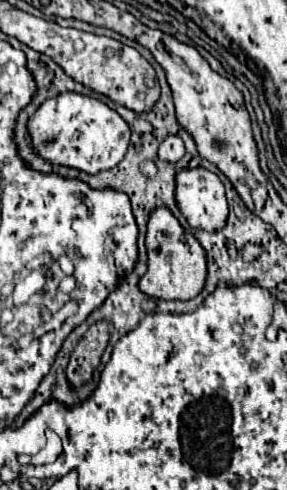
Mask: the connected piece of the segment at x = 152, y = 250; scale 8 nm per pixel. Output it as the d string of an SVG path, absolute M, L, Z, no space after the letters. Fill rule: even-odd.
M159 206L151 216L147 232L147 254L147 274L139 282L139 288L145 290L145 294L163 300L191 300L203 290L207 278L205 248L193 234L187 234L181 228L181 224L169 210L165 210L165 206Z

